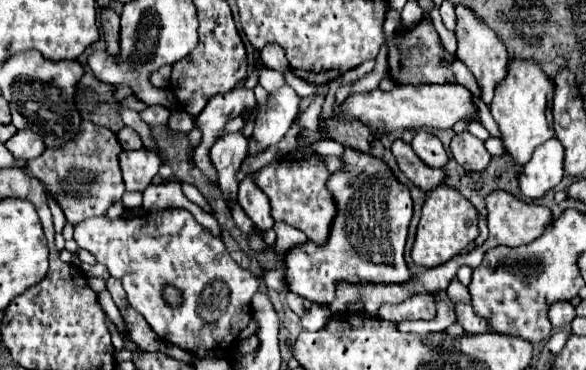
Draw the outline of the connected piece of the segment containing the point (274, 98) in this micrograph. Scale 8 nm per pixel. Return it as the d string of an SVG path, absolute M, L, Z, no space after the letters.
M283 86L277 92L271 92L269 102L261 104L259 116L255 120L253 134L249 136L247 156L257 156L281 142L297 116L297 108L299 96L291 86Z

